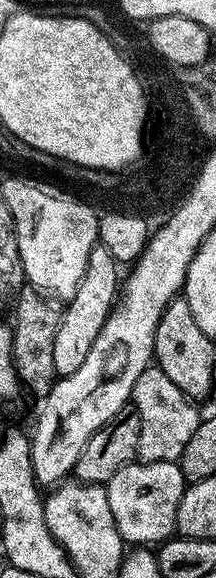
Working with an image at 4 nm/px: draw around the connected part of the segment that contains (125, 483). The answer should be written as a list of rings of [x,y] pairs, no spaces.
[[[129,462],[105,486],[115,528],[126,544],[160,544],[174,537],[179,500],[183,500],[187,483],[177,462]]]

